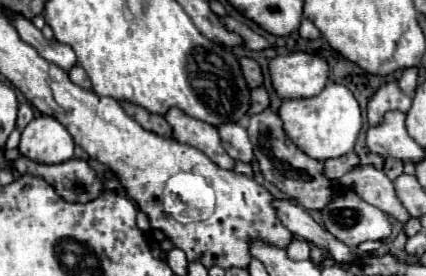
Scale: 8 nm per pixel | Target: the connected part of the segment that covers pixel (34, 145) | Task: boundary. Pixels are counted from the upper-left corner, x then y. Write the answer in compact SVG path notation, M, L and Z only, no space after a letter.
M49 115L35 117L21 133L19 151L37 163L63 163L73 157L71 133Z

